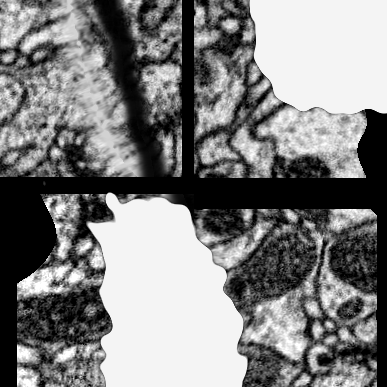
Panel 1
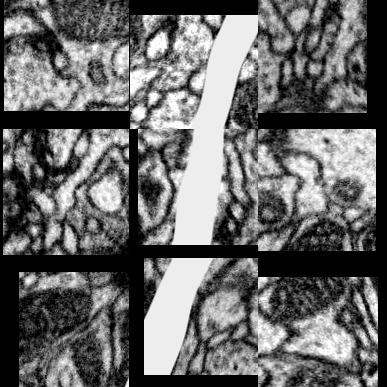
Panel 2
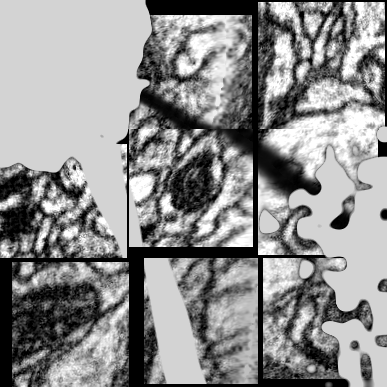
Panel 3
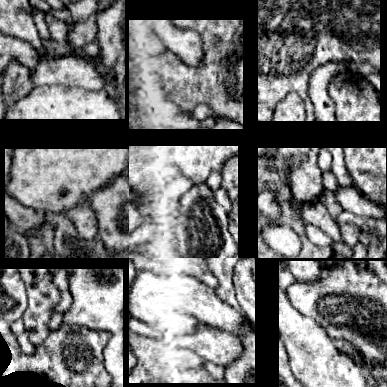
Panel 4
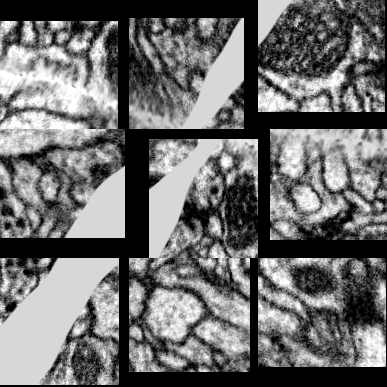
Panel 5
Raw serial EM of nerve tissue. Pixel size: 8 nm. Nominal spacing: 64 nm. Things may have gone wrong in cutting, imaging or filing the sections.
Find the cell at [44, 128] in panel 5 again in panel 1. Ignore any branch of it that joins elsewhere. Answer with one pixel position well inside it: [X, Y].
[334, 148]

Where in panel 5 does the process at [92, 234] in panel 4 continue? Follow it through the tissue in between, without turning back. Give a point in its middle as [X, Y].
[48, 185]

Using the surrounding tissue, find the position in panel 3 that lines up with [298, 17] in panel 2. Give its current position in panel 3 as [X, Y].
[315, 20]

